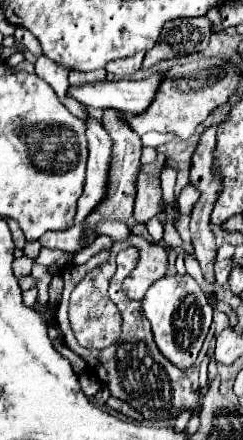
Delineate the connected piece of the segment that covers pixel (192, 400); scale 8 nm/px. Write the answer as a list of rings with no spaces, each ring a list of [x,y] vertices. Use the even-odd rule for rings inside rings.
[[[125,248],[117,254],[117,272],[111,278],[109,282],[108,295],[111,302],[115,302],[119,306],[119,312],[123,316],[123,326],[121,326],[121,338],[111,344],[109,348],[103,348],[103,350],[89,350],[89,348],[81,348],[79,342],[75,340],[73,330],[71,330],[70,322],[68,319],[69,301],[72,290],[81,280],[85,277],[87,272],[91,272],[95,266],[103,264],[105,260],[109,258],[109,252],[99,252],[97,256],[93,256],[87,264],[83,266],[73,266],[69,264],[65,267],[61,274],[64,281],[63,296],[61,296],[61,302],[57,306],[57,312],[55,312],[55,322],[59,326],[59,330],[63,332],[63,340],[65,340],[65,346],[71,348],[75,354],[79,354],[89,370],[93,370],[97,374],[97,378],[109,386],[109,392],[113,398],[119,398],[123,402],[127,402],[129,406],[133,406],[135,410],[139,410],[143,414],[145,420],[169,420],[169,418],[175,418],[175,410],[191,410],[191,412],[199,412],[201,410],[201,404],[199,404],[199,394],[193,390],[187,374],[183,370],[179,370],[177,366],[171,366],[171,362],[159,352],[159,348],[155,346],[155,340],[153,340],[153,332],[151,332],[151,326],[147,322],[147,318],[143,316],[141,312],[141,302],[137,300],[131,300],[127,298],[123,292],[121,292],[121,284],[123,284],[123,276],[129,276],[129,272],[135,268],[135,262],[139,258],[137,250],[133,248]],[[123,346],[123,370],[121,370],[121,362],[119,362],[119,350]]]

